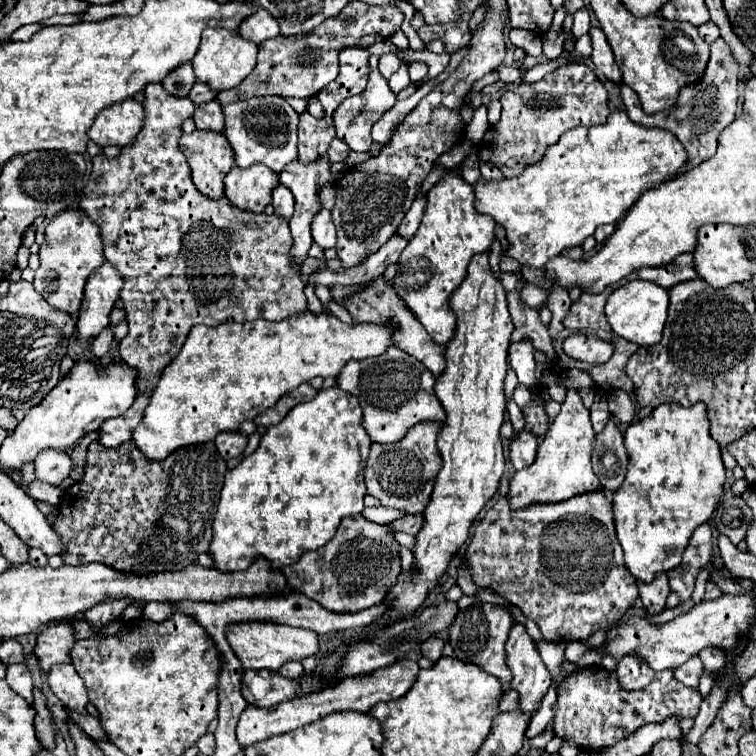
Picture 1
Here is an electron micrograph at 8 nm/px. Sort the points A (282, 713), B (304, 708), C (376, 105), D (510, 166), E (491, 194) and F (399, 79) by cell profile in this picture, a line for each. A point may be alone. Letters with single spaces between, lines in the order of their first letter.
A B
C
D
E
F

